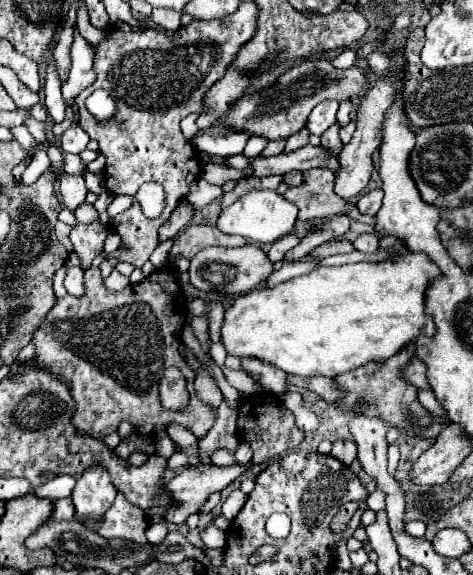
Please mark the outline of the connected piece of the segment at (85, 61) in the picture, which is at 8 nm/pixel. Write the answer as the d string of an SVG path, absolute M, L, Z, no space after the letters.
M76 24L73 25L73 45L71 45L71 73L67 83L63 85L63 99L69 101L73 97L77 97L85 87L89 87L95 81L95 73L93 73L93 49L91 45L81 37Z

